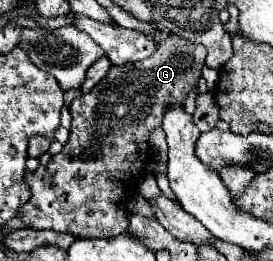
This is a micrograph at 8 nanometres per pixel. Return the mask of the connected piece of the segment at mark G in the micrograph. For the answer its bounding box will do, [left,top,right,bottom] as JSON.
[18,34,206,238]

